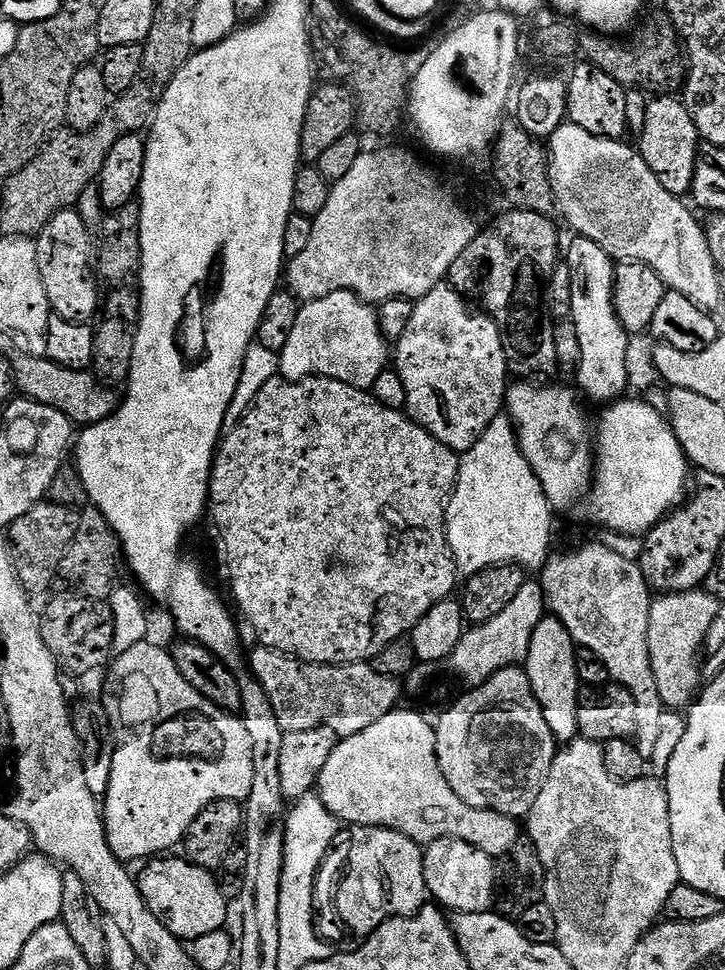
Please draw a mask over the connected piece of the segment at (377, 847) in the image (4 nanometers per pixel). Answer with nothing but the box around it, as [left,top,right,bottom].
[336,827,429,938]

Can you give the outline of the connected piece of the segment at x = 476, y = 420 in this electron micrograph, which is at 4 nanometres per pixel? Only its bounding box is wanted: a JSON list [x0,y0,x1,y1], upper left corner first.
[394,283,510,454]

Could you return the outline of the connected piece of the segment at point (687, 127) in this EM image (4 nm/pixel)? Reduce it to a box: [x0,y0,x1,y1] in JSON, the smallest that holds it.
[638,94,701,198]

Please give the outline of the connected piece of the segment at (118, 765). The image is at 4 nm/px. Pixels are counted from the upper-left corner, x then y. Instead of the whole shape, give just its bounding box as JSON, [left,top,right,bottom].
[102,642,254,862]

